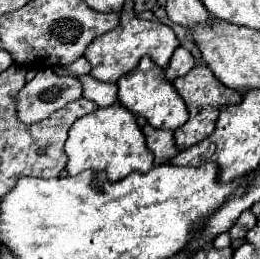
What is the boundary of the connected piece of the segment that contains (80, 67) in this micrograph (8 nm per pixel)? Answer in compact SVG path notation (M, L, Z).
M79 57L77 61L73 61L73 63L69 63L69 65L59 65L59 67L55 67L55 71L59 71L59 69L65 69L67 73L71 73L71 75L87 75L89 71L91 71L91 65L89 65L89 61L85 59L85 57Z

